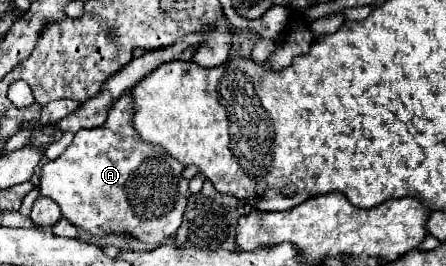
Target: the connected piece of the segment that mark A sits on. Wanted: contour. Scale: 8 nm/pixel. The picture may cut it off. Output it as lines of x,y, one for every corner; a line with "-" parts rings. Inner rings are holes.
122,94
112,104
104,126
76,132
72,146
68,146
68,150
56,160
44,164
38,190
42,196
56,200
64,218
68,218
74,226
88,230
96,238
106,232
132,232
132,236
140,242
160,244
164,238
176,234
190,198
188,180
182,176
184,168
186,166
174,160
164,148
152,146
136,134
132,126
132,98
130,94

